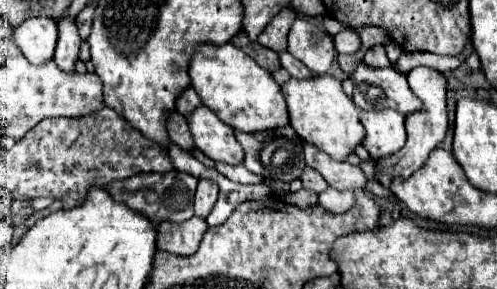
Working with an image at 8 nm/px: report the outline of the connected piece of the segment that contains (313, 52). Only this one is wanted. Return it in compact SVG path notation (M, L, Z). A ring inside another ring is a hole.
M296 18L288 34L288 52L314 74L324 74L334 60L332 36L306 18Z

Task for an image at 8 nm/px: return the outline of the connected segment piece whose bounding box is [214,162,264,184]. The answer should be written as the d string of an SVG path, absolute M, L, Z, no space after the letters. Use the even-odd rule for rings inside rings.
M214 162L214 166L220 174L224 174L226 178L230 178L232 182L238 182L238 184L262 184L264 182L262 176L250 174L242 164L230 166L230 164L224 164L224 162Z

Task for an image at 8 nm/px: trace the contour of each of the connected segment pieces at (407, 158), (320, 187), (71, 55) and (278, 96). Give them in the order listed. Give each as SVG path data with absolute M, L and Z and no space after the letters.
M420 66L420 68L414 68L410 74L408 74L408 84L410 84L410 90L422 100L424 104L424 110L416 110L416 112L410 112L406 116L406 132L408 132L408 140L404 144L404 148L384 160L380 160L376 166L378 166L378 172L380 172L380 182L382 186L390 186L390 178L394 176L404 176L408 178L414 170L418 170L428 154L444 140L446 136L446 130L448 130L448 116L446 116L446 78L442 72L438 70L432 70L432 68L426 68L426 66Z
M306 166L306 170L302 172L302 184L304 184L304 188L308 188L308 190L314 190L314 192L324 192L326 188L328 188L328 182L314 170L314 168L310 168L310 166Z
M68 12L56 20L56 26L58 26L58 44L54 52L54 62L66 72L74 72L74 62L78 60L78 48L80 48L78 26Z
M200 44L196 46L190 68L192 88L200 96L202 104L208 106L224 124L242 132L270 130L288 124L288 110L280 86L274 82L268 70L262 70L246 52L234 44Z

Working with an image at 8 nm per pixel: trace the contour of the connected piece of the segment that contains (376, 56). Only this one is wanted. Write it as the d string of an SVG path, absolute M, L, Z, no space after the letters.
M376 44L374 48L370 48L366 54L364 54L364 62L370 64L370 66L390 66L390 60L386 56L386 50L384 50L384 44Z

